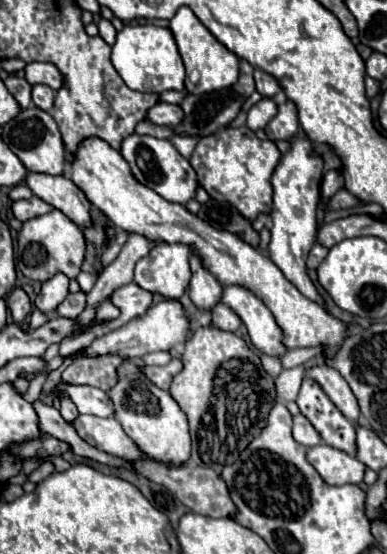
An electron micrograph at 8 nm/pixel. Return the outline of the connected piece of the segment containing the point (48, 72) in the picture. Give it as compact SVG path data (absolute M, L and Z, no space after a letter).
M29 62L25 66L25 80L31 86L45 84L51 86L53 90L59 90L63 84L63 76L59 76L59 70L49 62Z

